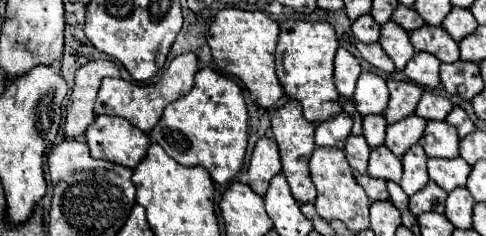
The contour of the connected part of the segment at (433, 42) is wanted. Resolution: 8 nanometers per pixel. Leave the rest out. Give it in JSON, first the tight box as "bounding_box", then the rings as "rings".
{"bounding_box":[410,26,460,62],"rings":[[[422,26],[414,32],[410,32],[410,40],[416,50],[430,52],[440,62],[456,62],[460,60],[458,42],[448,36],[448,32],[442,30],[442,26]]]}

